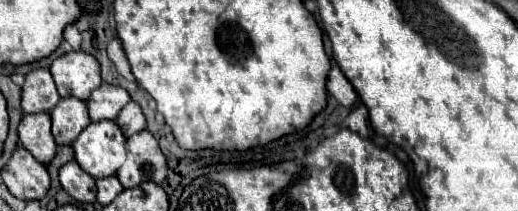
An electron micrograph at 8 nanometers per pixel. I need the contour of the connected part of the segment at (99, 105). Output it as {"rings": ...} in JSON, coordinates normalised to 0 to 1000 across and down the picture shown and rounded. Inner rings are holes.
{"rings":[[[197,393],[189,422],[181,422],[181,441],[174,450],[166,498],[174,526],[174,564],[185,583],[185,573],[201,573],[201,564],[224,564],[232,517],[247,479],[251,479],[251,450],[243,422]]]}

